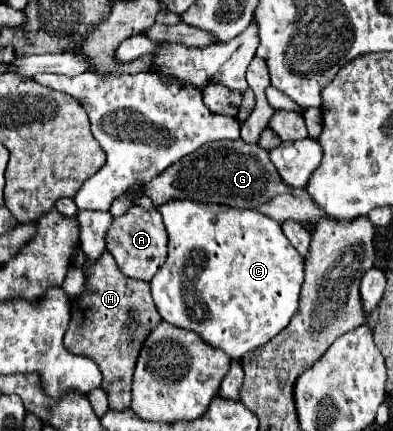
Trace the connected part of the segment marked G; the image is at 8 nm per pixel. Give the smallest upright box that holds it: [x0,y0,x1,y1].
[145,139,323,223]

